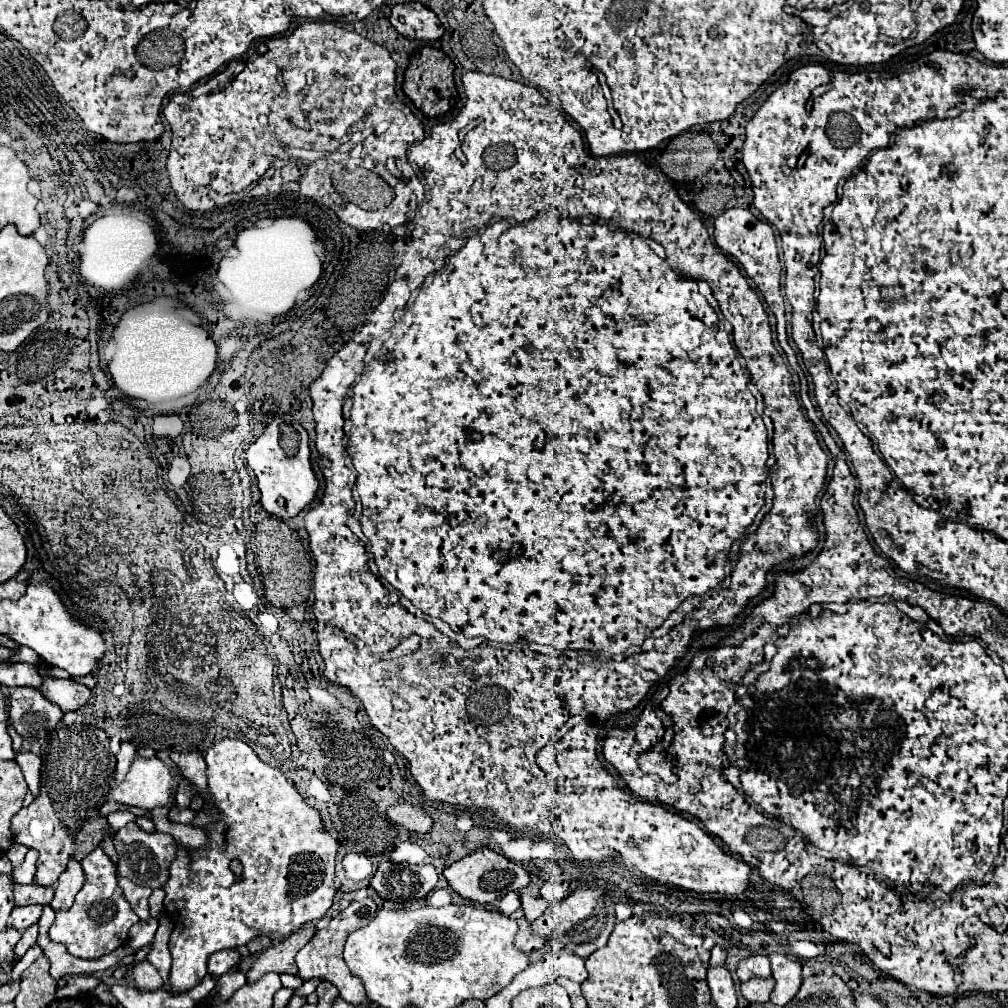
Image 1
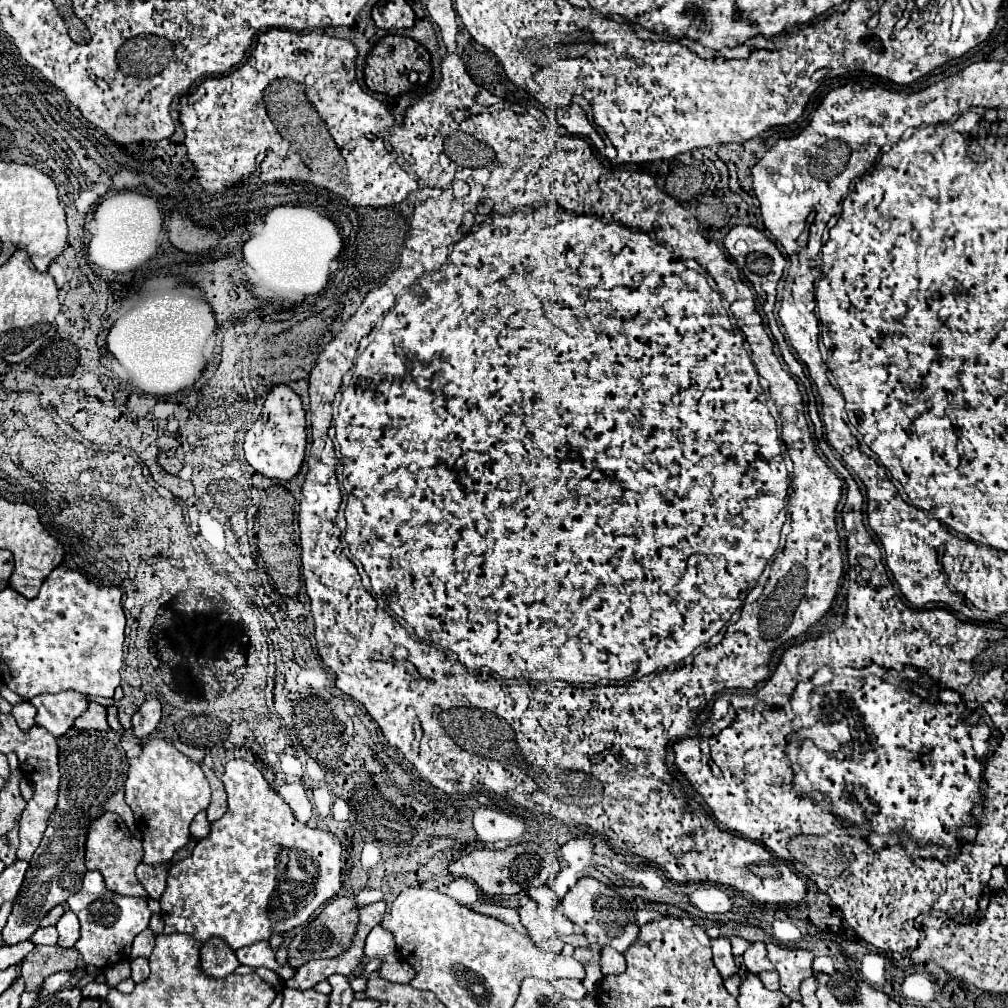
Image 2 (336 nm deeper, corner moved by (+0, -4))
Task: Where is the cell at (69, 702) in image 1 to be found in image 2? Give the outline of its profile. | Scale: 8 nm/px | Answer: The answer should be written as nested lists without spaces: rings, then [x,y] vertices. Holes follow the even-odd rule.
[[[91,701],[91,703],[87,705],[87,711],[85,711],[83,715],[79,715],[73,725],[75,725],[77,729],[109,729],[105,707]]]

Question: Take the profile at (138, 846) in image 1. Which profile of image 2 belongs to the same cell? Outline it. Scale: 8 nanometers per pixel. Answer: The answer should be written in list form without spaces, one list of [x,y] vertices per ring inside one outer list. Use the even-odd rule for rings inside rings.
[[[143,861],[137,865],[137,879],[145,887],[147,895],[153,899],[159,899],[161,893],[165,891],[165,881],[167,881],[167,871],[171,863],[159,863],[159,865],[145,865]]]

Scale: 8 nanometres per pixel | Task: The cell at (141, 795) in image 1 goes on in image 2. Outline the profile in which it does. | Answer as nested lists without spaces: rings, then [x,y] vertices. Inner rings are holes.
[[[149,739],[143,753],[129,759],[129,777],[125,781],[125,801],[131,807],[137,827],[143,835],[143,861],[149,865],[165,863],[189,841],[191,819],[209,805],[209,783],[201,765],[179,753],[165,739]]]

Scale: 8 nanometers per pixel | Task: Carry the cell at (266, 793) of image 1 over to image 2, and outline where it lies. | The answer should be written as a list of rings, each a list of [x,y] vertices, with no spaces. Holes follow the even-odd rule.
[[[233,759],[225,765],[225,773],[221,775],[221,781],[225,785],[225,791],[227,791],[227,811],[221,819],[213,821],[211,823],[211,829],[209,829],[209,835],[199,839],[193,853],[187,857],[187,859],[181,859],[177,861],[171,869],[169,869],[169,877],[167,877],[167,889],[165,893],[161,895],[161,915],[163,915],[163,921],[165,921],[165,929],[163,933],[185,933],[193,939],[197,939],[201,945],[205,945],[209,939],[215,939],[219,937],[221,941],[225,941],[229,945],[229,949],[237,951],[241,947],[247,947],[247,945],[253,945],[257,941],[267,941],[271,935],[275,933],[287,933],[303,923],[309,921],[309,917],[329,899],[333,899],[339,889],[341,889],[341,845],[339,845],[339,839],[329,833],[329,831],[323,831],[323,829],[313,829],[305,823],[299,823],[289,805],[281,799],[281,795],[265,781],[265,777],[261,775],[261,771],[245,761],[245,759]]]

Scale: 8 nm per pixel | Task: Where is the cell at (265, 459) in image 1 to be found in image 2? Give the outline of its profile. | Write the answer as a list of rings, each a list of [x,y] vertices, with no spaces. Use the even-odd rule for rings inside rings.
[[[287,385],[273,387],[265,399],[261,417],[255,421],[255,425],[245,433],[245,457],[247,463],[261,475],[277,481],[289,481],[293,479],[301,465],[307,445],[307,433],[305,433],[305,411],[301,407],[301,399],[295,391],[291,391]]]

